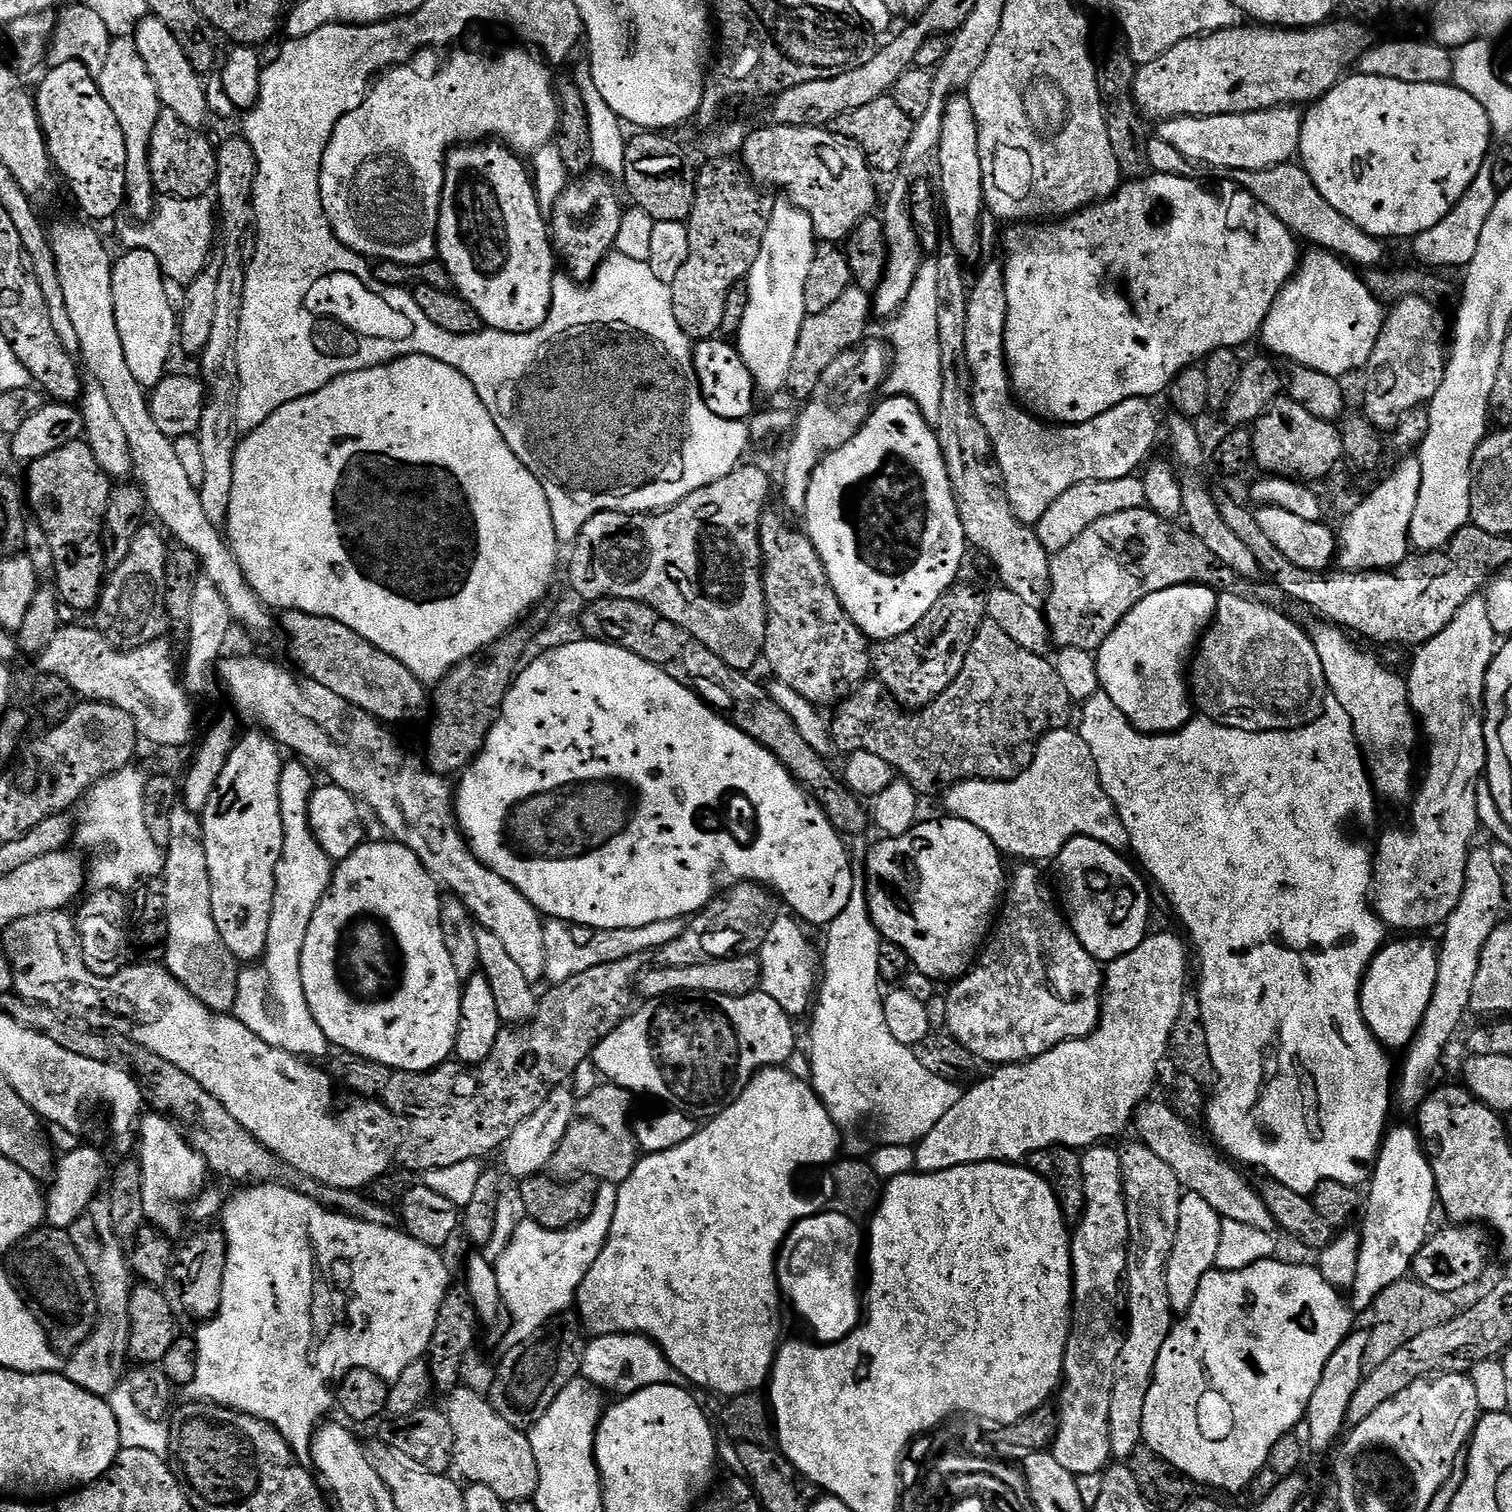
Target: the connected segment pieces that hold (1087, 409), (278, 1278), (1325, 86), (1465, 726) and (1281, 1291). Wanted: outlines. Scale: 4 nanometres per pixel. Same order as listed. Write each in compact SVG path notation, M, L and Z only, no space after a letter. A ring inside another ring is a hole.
M1161 172L1149 174L1142 180L1121 183L1116 193L1108 199L1089 204L1088 207L1073 212L1071 216L1059 222L1020 222L1008 233L1003 233L1004 277L1006 278L1006 334L1004 335L1004 359L1008 362L1008 375L1012 391L1019 403L1027 411L1048 422L1061 424L1081 424L1098 418L1106 410L1118 406L1127 400L1143 400L1167 393L1168 388L1187 368L1199 365L1210 353L1219 348L1243 349L1247 340L1256 340L1260 327L1270 314L1270 306L1278 294L1296 274L1302 259L1302 248L1292 231L1258 198L1251 196L1230 178L1224 178L1217 184L1204 184L1203 179L1191 180L1174 174ZM1108 275L1121 276L1128 287L1128 296L1132 304L1120 292L1104 284Z
M259 1184L244 1186L241 1192L225 1199L222 1204L222 1231L228 1240L228 1257L226 1274L222 1282L222 1306L211 1320L201 1323L194 1332L197 1352L197 1374L191 1385L186 1388L192 1400L211 1400L213 1404L222 1404L227 1408L237 1408L239 1412L250 1414L254 1418L274 1425L282 1438L291 1446L297 1458L309 1455L312 1438L320 1427L324 1416L334 1408L334 1382L340 1381L344 1373L351 1368L374 1370L383 1380L396 1380L406 1366L421 1360L432 1347L434 1326L438 1322L438 1310L442 1298L446 1298L450 1281L448 1281L448 1264L440 1257L435 1248L418 1242L414 1237L396 1226L378 1226L370 1222L356 1220L324 1208L319 1200L311 1200L287 1184Z
M1348 18L1343 19L1344 20L1340 21L1337 19L1335 22L1326 24L1317 24L1315 28L1281 28L1279 26L1224 28L1221 32L1209 32L1207 36L1195 36L1192 40L1183 40L1182 42L1178 42L1178 46L1166 50L1158 58L1143 61L1143 63L1137 67L1132 96L1136 100L1136 105L1140 107L1141 113L1143 113L1149 121L1153 120L1152 122L1173 120L1176 116L1229 116L1230 114L1242 114L1244 116L1248 112L1261 112L1267 108L1301 106L1300 104L1304 104L1303 106L1311 105L1313 102L1324 97L1326 93L1342 79L1345 73L1351 69L1348 67L1350 67L1351 64L1353 67L1370 47L1368 32L1364 29L1367 27L1365 27L1363 23L1353 22Z
M1477 594L1471 596L1462 607L1458 610L1458 614L1454 614L1454 618L1442 630L1442 634L1438 634L1434 638L1430 638L1430 642L1419 645L1415 649L1416 657L1412 660L1412 669L1406 672L1408 681L1408 697L1412 703L1412 710L1416 714L1418 728L1421 733L1428 735L1428 769L1423 769L1422 779L1419 781L1418 787L1414 792L1412 804L1412 832L1384 832L1377 842L1376 848L1374 844L1374 859L1372 861L1372 890L1371 895L1374 897L1374 911L1376 917L1384 923L1389 929L1397 928L1400 934L1424 934L1427 928L1439 929L1447 924L1450 914L1454 910L1454 906L1458 904L1458 898L1462 898L1462 886L1466 878L1466 862L1468 855L1472 853L1476 836L1476 827L1482 820L1482 813L1478 810L1478 798L1476 797L1476 787L1478 782L1485 775L1488 766L1488 755L1486 754L1486 738L1484 737L1484 687L1486 686L1486 674L1488 668L1492 664L1492 658L1498 651L1498 637L1494 626L1490 626L1490 614L1486 614L1486 602L1483 595Z
M1262 1258L1257 1264L1246 1264L1242 1270L1234 1270L1233 1272L1221 1272L1219 1270L1213 1270L1208 1272L1202 1278L1202 1282L1198 1286L1198 1294L1194 1294L1194 1302L1190 1306L1188 1312L1183 1313L1173 1323L1170 1334L1166 1338L1166 1342L1162 1342L1162 1354L1158 1354L1158 1362L1154 1366L1154 1378L1152 1379L1152 1385L1150 1390L1146 1394L1146 1410L1142 1414L1142 1430L1144 1431L1143 1443L1148 1447L1153 1448L1162 1458L1166 1458L1166 1462L1170 1462L1170 1466L1174 1466L1178 1470L1182 1470L1182 1474L1186 1474L1197 1485L1209 1484L1212 1488L1225 1488L1228 1492L1240 1492L1260 1471L1265 1471L1268 1459L1270 1458L1271 1447L1274 1446L1274 1442L1278 1442L1283 1435L1291 1433L1298 1425L1303 1421L1304 1412L1308 1409L1308 1403L1310 1398L1314 1394L1314 1390L1318 1386L1318 1382L1322 1378L1322 1370L1326 1366L1326 1362L1330 1358L1330 1354L1334 1354L1334 1350L1338 1350L1338 1346L1348 1336L1349 1332L1353 1331L1354 1324L1352 1324L1352 1312L1348 1309L1348 1304L1343 1300L1341 1289L1330 1286L1330 1282L1326 1282L1326 1278L1322 1278L1319 1267L1313 1266L1312 1268L1308 1264L1283 1264L1280 1260L1272 1260L1273 1258Z

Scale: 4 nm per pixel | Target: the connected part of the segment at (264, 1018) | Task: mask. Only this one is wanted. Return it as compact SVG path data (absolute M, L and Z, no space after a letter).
M304 762L285 763L280 775L280 805L284 845L276 867L274 906L270 914L270 930L262 957L264 972L268 975L268 988L276 1003L273 1012L260 1008L246 1016L246 1023L258 1038L270 1042L270 1046L286 1050L301 1058L316 1058L330 1051L326 1034L316 1025L314 1014L306 1002L306 990L302 990L302 942L306 942L306 930L310 930L310 918L318 910L318 902L326 894L332 881L334 861L318 846L312 833L308 807L314 791L313 769Z

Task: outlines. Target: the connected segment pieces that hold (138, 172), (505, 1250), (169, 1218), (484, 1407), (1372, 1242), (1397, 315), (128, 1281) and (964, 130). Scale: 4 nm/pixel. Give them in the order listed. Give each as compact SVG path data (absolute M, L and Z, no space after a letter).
M133 37L113 39L98 83L102 98L106 98L110 110L114 110L114 118L118 118L118 126L122 126L122 134L126 138L126 208L136 215L133 217L137 221L143 222L152 215L158 203L152 187L148 151L162 105L158 86L154 86L154 78L150 78L150 70L146 70L146 62L142 62L142 54L138 54L138 46Z
M601 1183L592 1213L575 1228L563 1230L543 1228L538 1226L538 1222L527 1218L521 1219L521 1224L516 1228L515 1201L512 1202L508 1196L500 1198L495 1229L491 1231L488 1243L483 1245L482 1254L488 1261L495 1263L496 1273L500 1276L500 1299L506 1316L512 1319L512 1329L504 1336L505 1345L527 1344L541 1331L542 1322L573 1307L576 1287L590 1266L594 1266L608 1240L616 1213L617 1191L617 1185Z
M164 1114L149 1115L145 1115L138 1124L138 1163L144 1179L144 1218L151 1227L157 1228L169 1238L177 1238L176 1236L180 1235L183 1237L186 1208L180 1203L183 1200L191 1201L193 1196L205 1187L204 1176L209 1175L208 1166L204 1163L202 1154L188 1143L188 1137L175 1119Z
M463 1386L451 1390L446 1411L450 1430L454 1430L452 1462L455 1471L460 1471L465 1481L490 1486L490 1490L506 1502L532 1500L538 1486L538 1462L528 1441L528 1432L510 1426L510 1422L494 1410L485 1393Z
M1415 1127L1392 1128L1384 1133L1380 1151L1376 1153L1376 1162L1370 1172L1370 1183L1367 1185L1366 1207L1363 1209L1364 1228L1359 1229L1360 1257L1354 1293L1356 1304L1360 1308L1371 1309L1376 1302L1376 1295L1386 1286L1405 1279L1409 1275L1412 1259L1424 1245L1430 1235L1432 1224L1432 1207L1437 1207L1436 1179L1432 1167L1420 1147L1420 1137Z
M1413 296L1391 305L1368 363L1372 377L1364 388L1362 412L1374 427L1395 430L1408 413L1427 405L1442 386L1446 363L1446 344L1440 341L1444 336L1444 316L1441 309Z
M107 1198L92 1200L78 1222L67 1231L78 1254L82 1254L82 1262L86 1262L86 1270L90 1270L92 1284L96 1287L96 1325L90 1338L67 1357L63 1375L74 1382L74 1386L82 1386L82 1390L90 1390L90 1394L108 1398L120 1382L122 1384L126 1376L124 1364L129 1363L130 1294L134 1287L130 1256L125 1241L114 1234L114 1218L110 1215Z
M966 94L953 95L944 107L942 120L942 134L939 135L939 146L936 151L938 158L938 172L940 174L940 196L942 210L946 223L948 239L954 242L962 258L969 258L975 251L979 251L981 214L986 210L984 202L984 183L982 182L982 164L978 153L978 126L970 100Z

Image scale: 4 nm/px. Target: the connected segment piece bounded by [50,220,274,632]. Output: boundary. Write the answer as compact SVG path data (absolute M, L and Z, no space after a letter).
M64 220L50 228L58 279L62 281L62 294L66 298L66 311L70 313L74 330L78 334L79 359L87 375L99 382L102 390L106 390L106 399L118 417L122 431L126 433L134 476L146 494L151 515L161 520L159 523L170 536L172 531L171 539L175 543L182 544L197 555L203 575L214 582L222 598L226 598L226 606L230 606L233 621L252 632L264 632L274 624L273 613L260 601L244 577L242 566L238 566L238 558L232 553L232 546L222 535L221 529L210 522L210 518L206 518L200 490L194 486L194 482L190 482L190 477L182 467L182 458L178 458L173 437L158 430L149 393L138 382L138 378L134 378L126 363L126 350L122 350L122 338L118 338L118 322L114 318L114 260L108 257L108 248L100 241L99 234L87 228L92 226L84 224L71 224Z

